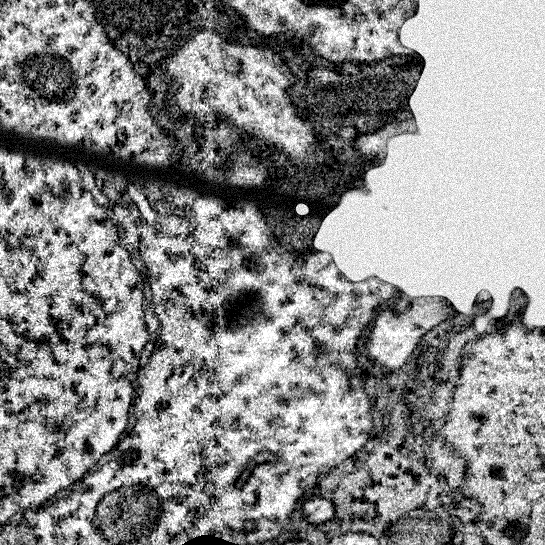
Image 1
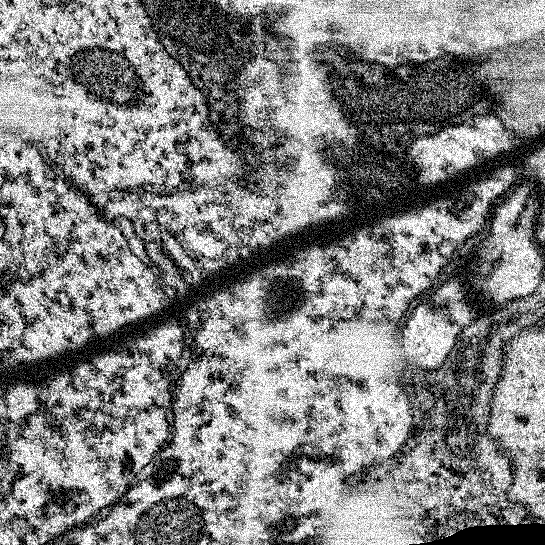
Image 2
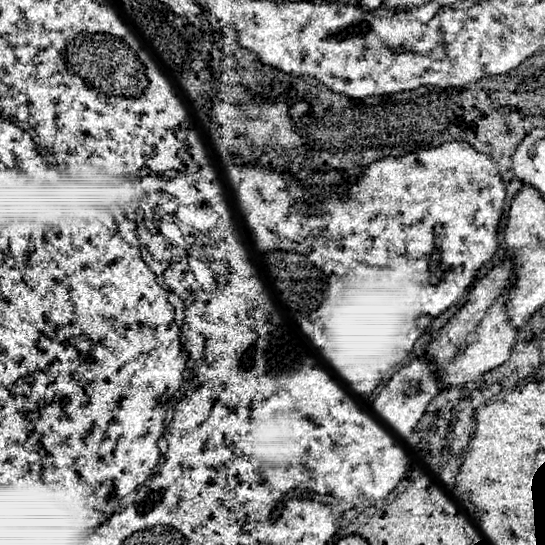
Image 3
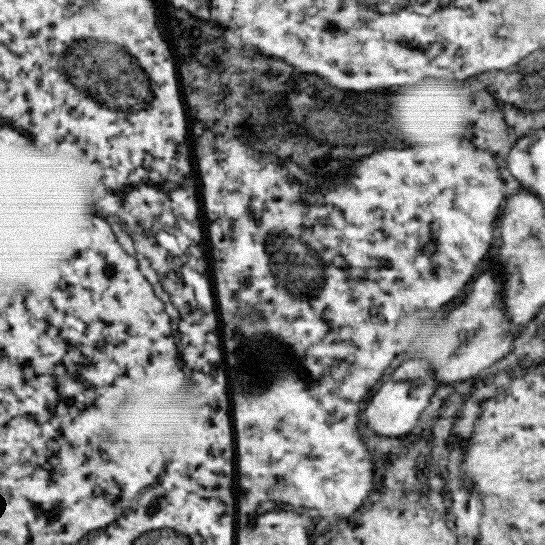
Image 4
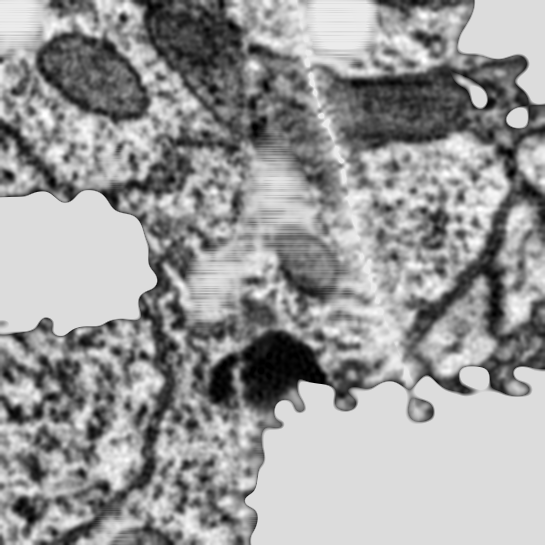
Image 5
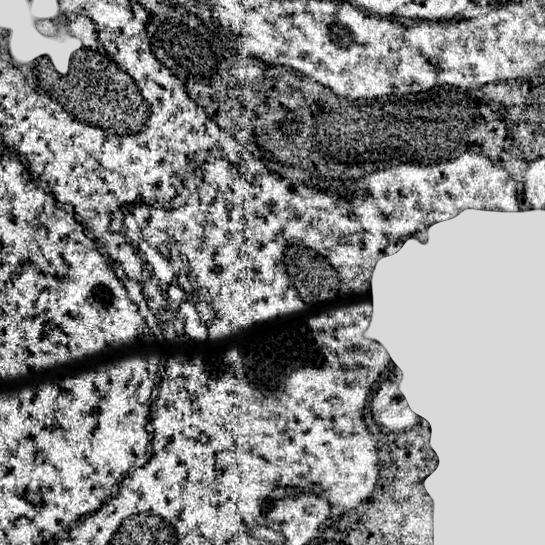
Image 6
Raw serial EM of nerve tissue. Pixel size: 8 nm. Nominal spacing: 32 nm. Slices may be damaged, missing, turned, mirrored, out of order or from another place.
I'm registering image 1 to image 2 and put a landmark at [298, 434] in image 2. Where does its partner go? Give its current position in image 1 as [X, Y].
[257, 441]

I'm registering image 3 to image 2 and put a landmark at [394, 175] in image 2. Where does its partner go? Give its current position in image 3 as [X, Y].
[355, 192]

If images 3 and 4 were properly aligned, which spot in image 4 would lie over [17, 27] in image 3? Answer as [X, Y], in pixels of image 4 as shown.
[21, 35]

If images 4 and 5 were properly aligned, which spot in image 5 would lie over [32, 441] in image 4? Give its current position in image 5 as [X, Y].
[16, 438]

